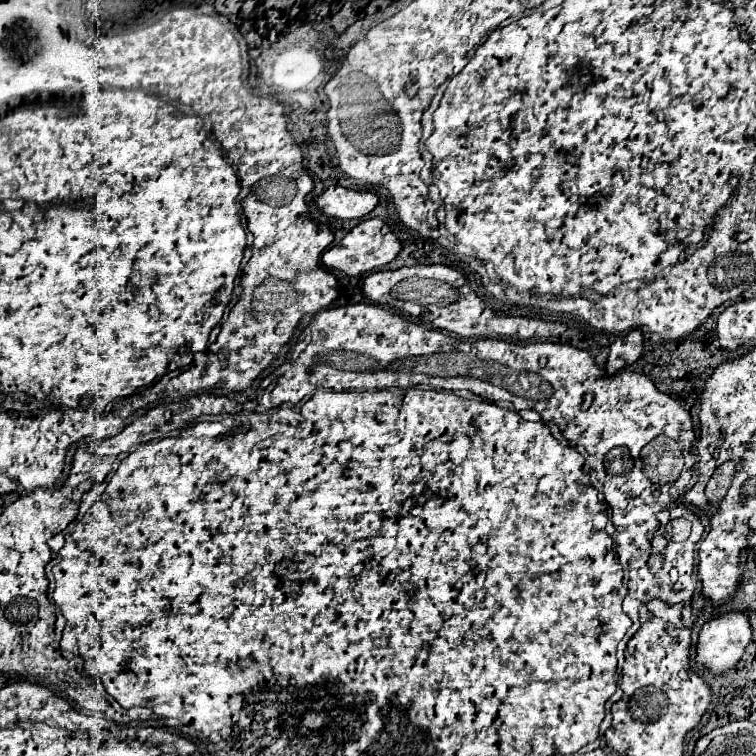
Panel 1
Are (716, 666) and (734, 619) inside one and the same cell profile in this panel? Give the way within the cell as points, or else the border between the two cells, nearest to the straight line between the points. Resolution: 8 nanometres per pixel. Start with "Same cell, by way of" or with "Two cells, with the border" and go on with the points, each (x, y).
Same cell, by way of (720, 660), (716, 650)

